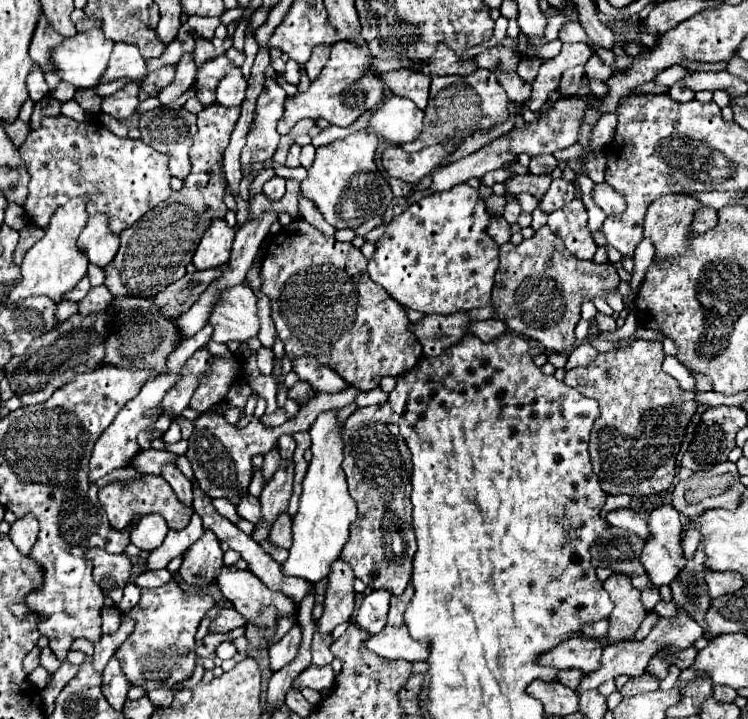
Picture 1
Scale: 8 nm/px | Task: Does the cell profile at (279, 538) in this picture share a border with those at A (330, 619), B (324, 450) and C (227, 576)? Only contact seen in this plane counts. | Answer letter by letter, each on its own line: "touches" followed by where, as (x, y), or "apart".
A: apart
B: touches (292, 536)
C: apart

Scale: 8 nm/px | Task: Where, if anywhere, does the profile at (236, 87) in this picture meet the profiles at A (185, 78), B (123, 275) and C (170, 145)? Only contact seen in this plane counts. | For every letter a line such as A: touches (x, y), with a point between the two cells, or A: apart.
A: apart
B: touches (227, 106)
C: apart

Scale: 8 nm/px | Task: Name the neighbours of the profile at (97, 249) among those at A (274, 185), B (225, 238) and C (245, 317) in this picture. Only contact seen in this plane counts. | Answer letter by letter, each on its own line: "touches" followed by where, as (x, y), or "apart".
A: apart
B: apart
C: apart

